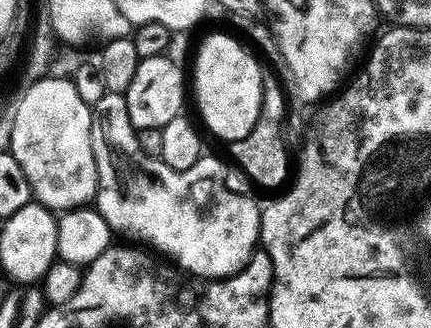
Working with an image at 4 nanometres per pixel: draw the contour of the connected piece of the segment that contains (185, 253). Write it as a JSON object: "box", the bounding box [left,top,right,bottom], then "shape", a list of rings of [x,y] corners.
{"box":[91,93,261,281],"shape":[[[103,93],[103,96],[93,103],[91,144],[99,173],[99,192],[95,194],[94,202],[100,217],[109,224],[112,232],[119,234],[120,231],[127,238],[124,240],[154,249],[160,256],[170,260],[176,268],[184,267],[189,274],[200,275],[203,281],[227,279],[247,266],[261,243],[261,207],[249,196],[238,195],[223,184],[221,160],[214,159],[207,153],[199,158],[195,165],[189,166],[189,169],[178,171],[163,163],[161,158],[144,153],[139,144],[139,131],[129,121],[129,105],[127,96],[123,93]]]}

